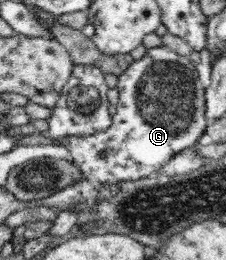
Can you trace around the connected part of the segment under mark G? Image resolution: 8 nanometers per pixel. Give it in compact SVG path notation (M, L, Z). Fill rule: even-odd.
M166 46L150 48L143 58L134 60L117 76L119 98L117 111L112 115L113 124L105 132L88 136L64 136L60 140L54 140L54 144L62 145L70 152L72 163L80 167L86 181L96 178L105 185L154 175L176 153L193 148L209 124L205 117L205 88L198 76L196 67L188 58L175 54Z

